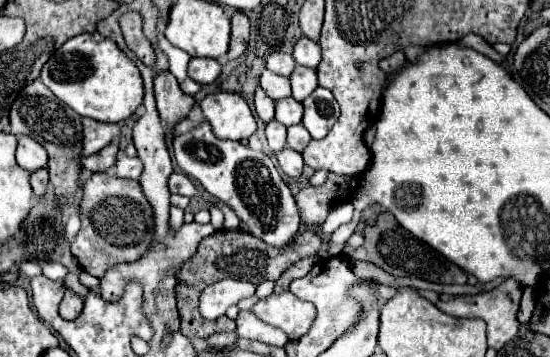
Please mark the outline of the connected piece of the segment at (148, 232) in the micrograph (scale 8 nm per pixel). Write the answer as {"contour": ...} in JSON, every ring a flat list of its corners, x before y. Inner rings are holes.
{"contour":[[93,173,83,185,81,201,81,229,71,245,71,253,81,269,101,277,105,271,119,263,135,263,153,243,153,209,145,199,139,181,121,179,111,173]]}

